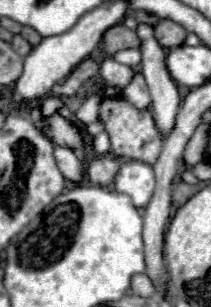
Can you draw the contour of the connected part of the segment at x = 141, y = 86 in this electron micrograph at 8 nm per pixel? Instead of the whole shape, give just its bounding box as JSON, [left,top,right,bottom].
[122,72,150,110]

